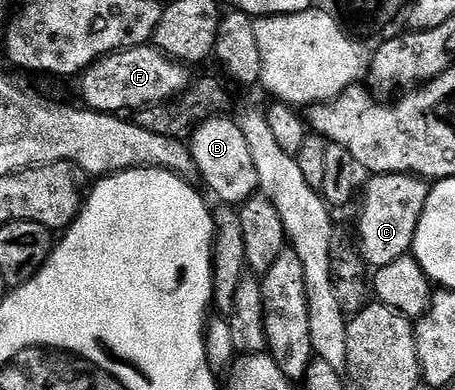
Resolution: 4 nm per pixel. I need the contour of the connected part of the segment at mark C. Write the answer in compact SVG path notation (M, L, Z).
M378 173L367 180L362 185L360 218L356 221L356 229L360 232L358 252L365 266L378 270L386 267L386 263L394 263L394 259L409 256L430 185L425 178L411 173Z

